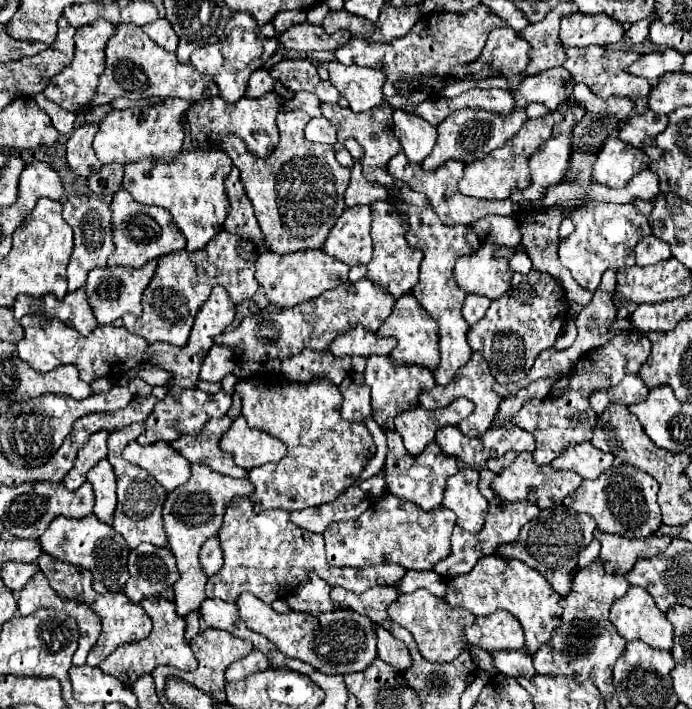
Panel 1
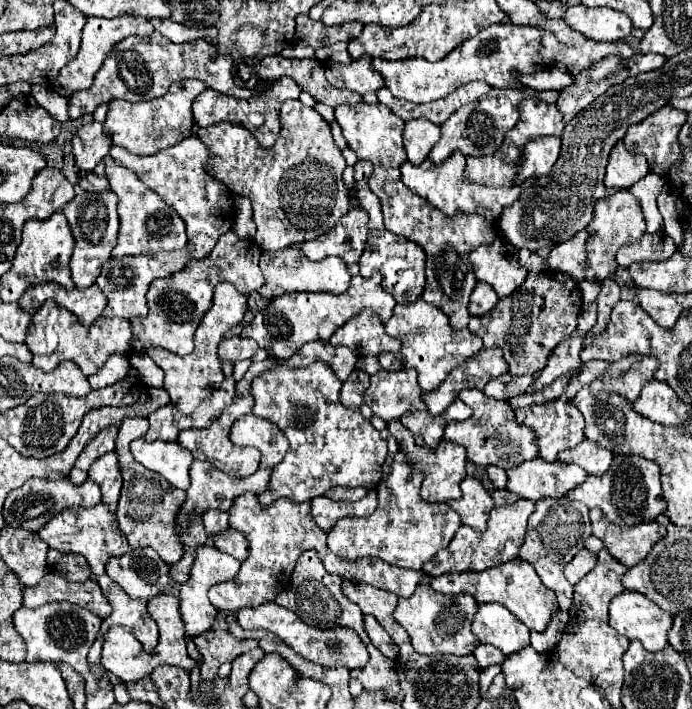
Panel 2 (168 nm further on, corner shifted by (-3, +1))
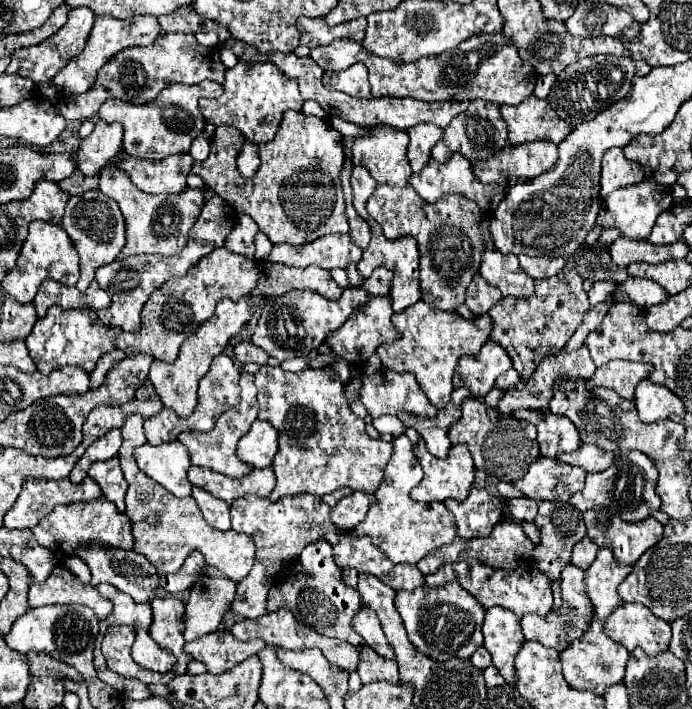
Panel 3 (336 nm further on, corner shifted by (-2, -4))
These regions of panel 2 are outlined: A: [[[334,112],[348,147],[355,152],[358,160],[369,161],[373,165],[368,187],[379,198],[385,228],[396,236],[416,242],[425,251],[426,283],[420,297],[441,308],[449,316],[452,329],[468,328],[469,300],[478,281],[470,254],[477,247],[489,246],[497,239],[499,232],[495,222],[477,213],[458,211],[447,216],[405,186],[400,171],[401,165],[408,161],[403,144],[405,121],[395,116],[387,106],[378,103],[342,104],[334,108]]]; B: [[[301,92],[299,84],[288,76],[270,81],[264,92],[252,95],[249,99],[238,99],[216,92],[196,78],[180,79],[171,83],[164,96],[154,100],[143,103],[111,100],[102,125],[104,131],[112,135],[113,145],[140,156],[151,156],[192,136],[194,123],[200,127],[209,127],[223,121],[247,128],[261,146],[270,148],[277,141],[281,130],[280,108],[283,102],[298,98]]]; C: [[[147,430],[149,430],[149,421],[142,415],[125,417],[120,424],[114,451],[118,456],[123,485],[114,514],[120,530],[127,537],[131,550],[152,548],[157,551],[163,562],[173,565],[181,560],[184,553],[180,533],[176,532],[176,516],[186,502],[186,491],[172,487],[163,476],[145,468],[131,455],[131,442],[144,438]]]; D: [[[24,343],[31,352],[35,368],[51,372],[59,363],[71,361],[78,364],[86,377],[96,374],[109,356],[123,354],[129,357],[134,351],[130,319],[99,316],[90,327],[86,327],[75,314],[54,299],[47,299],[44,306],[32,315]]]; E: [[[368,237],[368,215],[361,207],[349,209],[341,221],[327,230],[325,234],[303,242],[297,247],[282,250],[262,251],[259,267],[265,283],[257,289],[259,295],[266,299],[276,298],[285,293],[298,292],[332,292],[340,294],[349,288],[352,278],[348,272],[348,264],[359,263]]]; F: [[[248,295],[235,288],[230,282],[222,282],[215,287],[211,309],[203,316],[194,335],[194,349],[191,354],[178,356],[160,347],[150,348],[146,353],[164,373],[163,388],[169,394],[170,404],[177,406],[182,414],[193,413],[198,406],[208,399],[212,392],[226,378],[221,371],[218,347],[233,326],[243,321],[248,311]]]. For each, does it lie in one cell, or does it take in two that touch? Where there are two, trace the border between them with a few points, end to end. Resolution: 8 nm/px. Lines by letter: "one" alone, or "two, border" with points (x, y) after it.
A: one
B: two, border (208, 87), (191, 104), (194, 122)
C: one
D: one
E: two, border (295, 248), (311, 260), (337, 256), (347, 264)
F: one

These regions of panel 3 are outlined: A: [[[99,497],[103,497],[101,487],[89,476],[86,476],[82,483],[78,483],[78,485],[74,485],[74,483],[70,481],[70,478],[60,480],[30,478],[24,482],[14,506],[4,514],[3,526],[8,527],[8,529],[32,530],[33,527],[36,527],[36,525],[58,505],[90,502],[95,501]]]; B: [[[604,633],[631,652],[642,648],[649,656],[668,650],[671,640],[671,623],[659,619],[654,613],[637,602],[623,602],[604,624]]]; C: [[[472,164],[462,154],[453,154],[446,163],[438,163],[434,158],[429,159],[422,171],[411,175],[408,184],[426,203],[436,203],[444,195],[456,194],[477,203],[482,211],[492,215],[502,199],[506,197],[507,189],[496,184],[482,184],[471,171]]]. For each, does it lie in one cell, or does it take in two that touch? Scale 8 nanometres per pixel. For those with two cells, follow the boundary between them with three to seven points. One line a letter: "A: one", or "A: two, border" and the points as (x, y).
A: one
B: one
C: one

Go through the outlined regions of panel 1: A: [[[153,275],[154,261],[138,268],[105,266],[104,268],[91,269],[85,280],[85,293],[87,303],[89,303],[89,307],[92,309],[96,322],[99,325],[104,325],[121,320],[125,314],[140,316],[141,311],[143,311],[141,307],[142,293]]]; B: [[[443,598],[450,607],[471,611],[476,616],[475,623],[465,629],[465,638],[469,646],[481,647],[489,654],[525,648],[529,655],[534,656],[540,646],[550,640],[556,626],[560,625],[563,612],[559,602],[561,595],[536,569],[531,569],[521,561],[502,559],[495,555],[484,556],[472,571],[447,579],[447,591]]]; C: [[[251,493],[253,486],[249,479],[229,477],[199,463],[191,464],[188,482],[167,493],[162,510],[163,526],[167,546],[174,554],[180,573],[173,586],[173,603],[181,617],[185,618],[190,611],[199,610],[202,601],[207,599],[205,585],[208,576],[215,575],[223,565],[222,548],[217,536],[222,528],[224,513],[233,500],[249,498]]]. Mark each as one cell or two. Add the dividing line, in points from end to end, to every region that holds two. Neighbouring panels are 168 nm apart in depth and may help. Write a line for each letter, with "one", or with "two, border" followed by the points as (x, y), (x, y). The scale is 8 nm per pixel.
A: one
B: two, border (476, 616), (492, 613), (499, 609), (507, 610), (521, 626), (524, 635), (524, 647)
C: two, border (216, 537), (211, 536), (201, 546), (198, 553), (199, 565), (207, 576)

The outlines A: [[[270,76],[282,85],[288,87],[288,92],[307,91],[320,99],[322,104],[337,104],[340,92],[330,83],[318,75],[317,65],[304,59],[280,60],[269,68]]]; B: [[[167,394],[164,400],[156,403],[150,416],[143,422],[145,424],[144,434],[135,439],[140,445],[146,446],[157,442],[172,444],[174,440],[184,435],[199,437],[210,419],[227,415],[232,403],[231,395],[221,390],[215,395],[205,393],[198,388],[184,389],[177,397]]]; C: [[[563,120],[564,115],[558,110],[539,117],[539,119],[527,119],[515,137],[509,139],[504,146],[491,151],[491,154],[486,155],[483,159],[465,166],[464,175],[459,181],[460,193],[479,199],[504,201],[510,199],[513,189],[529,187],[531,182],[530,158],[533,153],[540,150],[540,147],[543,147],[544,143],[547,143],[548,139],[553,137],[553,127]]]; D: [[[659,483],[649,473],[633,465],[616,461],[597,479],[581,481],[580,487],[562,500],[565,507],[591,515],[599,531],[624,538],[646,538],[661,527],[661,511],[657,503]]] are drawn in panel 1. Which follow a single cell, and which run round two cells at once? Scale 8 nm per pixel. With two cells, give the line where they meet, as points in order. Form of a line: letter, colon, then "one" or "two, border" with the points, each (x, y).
A: one
B: one
C: one
D: one

